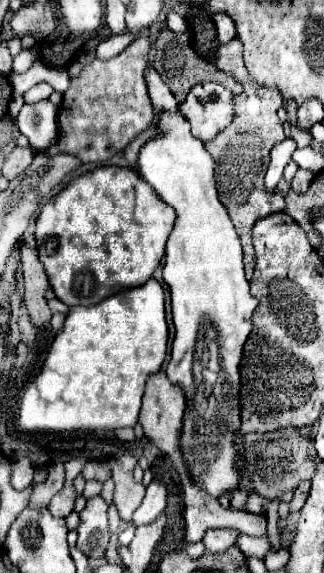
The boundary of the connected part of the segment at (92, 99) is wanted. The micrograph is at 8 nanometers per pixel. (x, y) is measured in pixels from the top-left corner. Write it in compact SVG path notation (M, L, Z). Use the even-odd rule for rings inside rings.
M140 38L116 58L88 62L80 76L72 78L60 106L58 142L44 152L46 156L64 152L80 158L82 164L104 162L124 150L142 130L150 126L154 114L144 82L144 68L150 60L148 50L148 38Z

